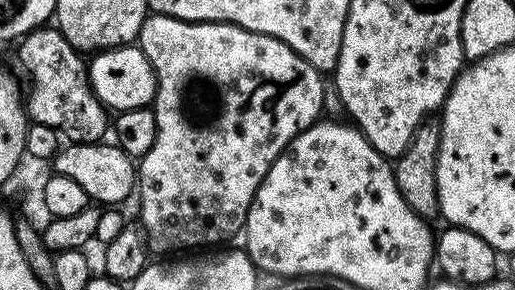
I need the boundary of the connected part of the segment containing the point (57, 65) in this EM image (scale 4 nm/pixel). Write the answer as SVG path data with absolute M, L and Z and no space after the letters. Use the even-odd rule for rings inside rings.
M46 24L41 28L30 31L21 39L18 48L18 66L30 77L30 94L25 95L24 105L31 123L47 125L55 134L63 138L67 143L101 143L107 136L108 122L106 126L107 107L96 96L96 92L90 87L90 76L87 63L83 55L76 49L71 39L62 35L61 29Z

